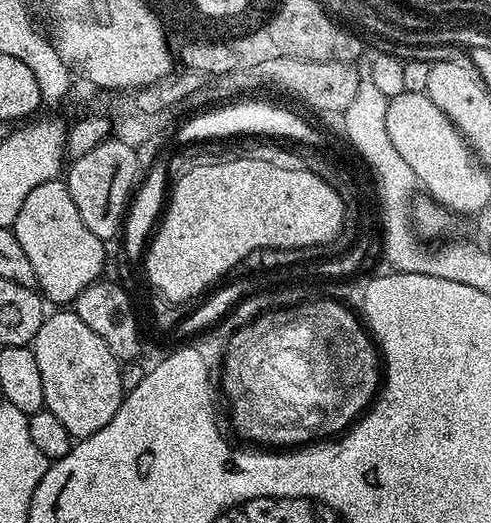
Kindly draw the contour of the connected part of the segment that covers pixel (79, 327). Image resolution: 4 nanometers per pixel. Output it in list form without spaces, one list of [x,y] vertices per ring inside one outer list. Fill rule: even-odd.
[[[50,311],[39,326],[39,334],[35,334],[31,347],[43,377],[45,408],[67,426],[73,437],[95,434],[115,418],[123,399],[122,365],[115,354],[107,350],[107,342],[103,342],[76,312]]]

